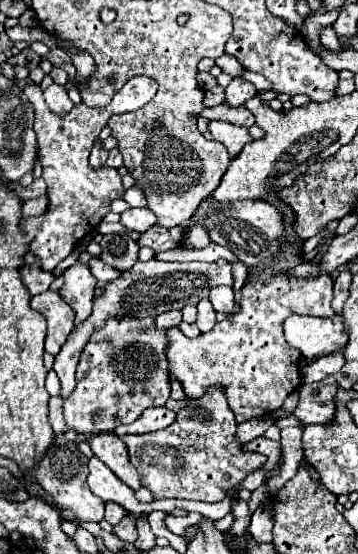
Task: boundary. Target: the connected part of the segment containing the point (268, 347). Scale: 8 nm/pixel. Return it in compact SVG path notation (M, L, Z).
M272 265L264 269L254 269L248 275L248 283L242 287L242 293L252 293L242 297L240 311L232 319L224 319L214 325L212 331L198 335L196 339L186 337L178 327L170 327L166 337L166 359L170 367L170 375L180 381L186 397L202 397L206 387L222 385L228 395L228 405L236 415L238 423L244 423L252 417L264 417L276 411L284 399L298 389L300 385L300 369L298 359L300 351L288 347L282 333L282 323L288 315L312 315L312 317L334 317L330 307L332 301L332 277L320 275L316 279L286 279L284 273L272 275Z

